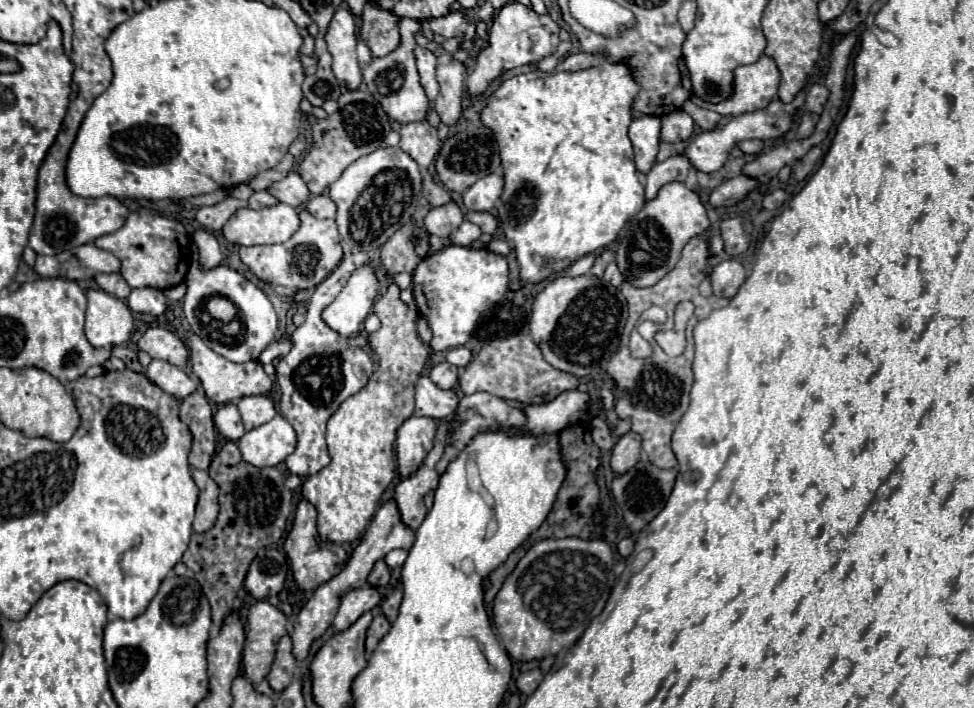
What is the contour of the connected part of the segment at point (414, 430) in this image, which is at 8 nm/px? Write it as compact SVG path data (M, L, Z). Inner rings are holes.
M412 415L406 419L396 437L396 455L398 455L398 475L408 479L424 461L424 457L434 447L436 421L430 417Z

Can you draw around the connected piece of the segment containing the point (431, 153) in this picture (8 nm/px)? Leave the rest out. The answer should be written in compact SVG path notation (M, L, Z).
M414 121L400 129L400 143L398 147L408 153L420 169L428 169L438 151L440 151L440 139L436 135L436 129L428 125L428 121Z

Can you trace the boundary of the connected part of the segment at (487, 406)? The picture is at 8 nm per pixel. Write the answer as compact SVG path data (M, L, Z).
M490 393L466 395L466 397L460 401L460 405L458 405L456 415L458 415L464 423L462 423L460 429L454 431L454 437L452 437L452 441L446 445L442 459L436 463L436 471L438 471L440 475L446 471L448 463L452 463L452 461L462 453L462 449L464 449L476 435L488 433L488 431L498 431L498 429L514 429L514 431L520 431L520 429L524 429L524 425L526 425L526 423L524 423L524 417L526 417L526 415L524 415L520 409L510 407L506 401L502 401L502 399L498 399L498 397L490 395Z

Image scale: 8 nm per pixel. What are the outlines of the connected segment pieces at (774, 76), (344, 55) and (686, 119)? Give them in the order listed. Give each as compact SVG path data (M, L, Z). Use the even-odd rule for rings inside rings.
M762 55L756 63L752 65L742 65L734 73L734 93L728 101L710 105L700 99L692 99L696 105L712 109L720 115L742 115L750 111L758 111L768 107L772 97L778 95L778 85L780 85L780 71L772 57Z
M338 9L326 33L328 51L332 55L332 73L348 89L358 89L362 83L362 69L356 61L356 31L354 17L348 9Z
M674 111L662 119L662 139L668 143L688 141L694 131L694 119L688 113Z

